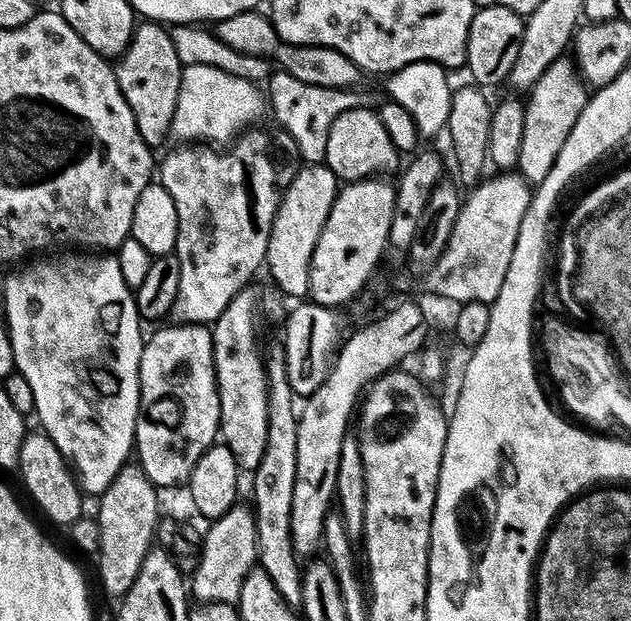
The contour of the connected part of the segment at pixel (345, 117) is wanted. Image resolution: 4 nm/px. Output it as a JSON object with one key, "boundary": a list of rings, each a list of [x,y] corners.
{"boundary":[[[369,107],[347,109],[332,122],[323,163],[339,181],[354,183],[360,179],[388,176],[388,171],[398,170],[397,159],[399,152],[391,137],[387,137],[387,129],[383,129],[383,121],[376,110]]]}

